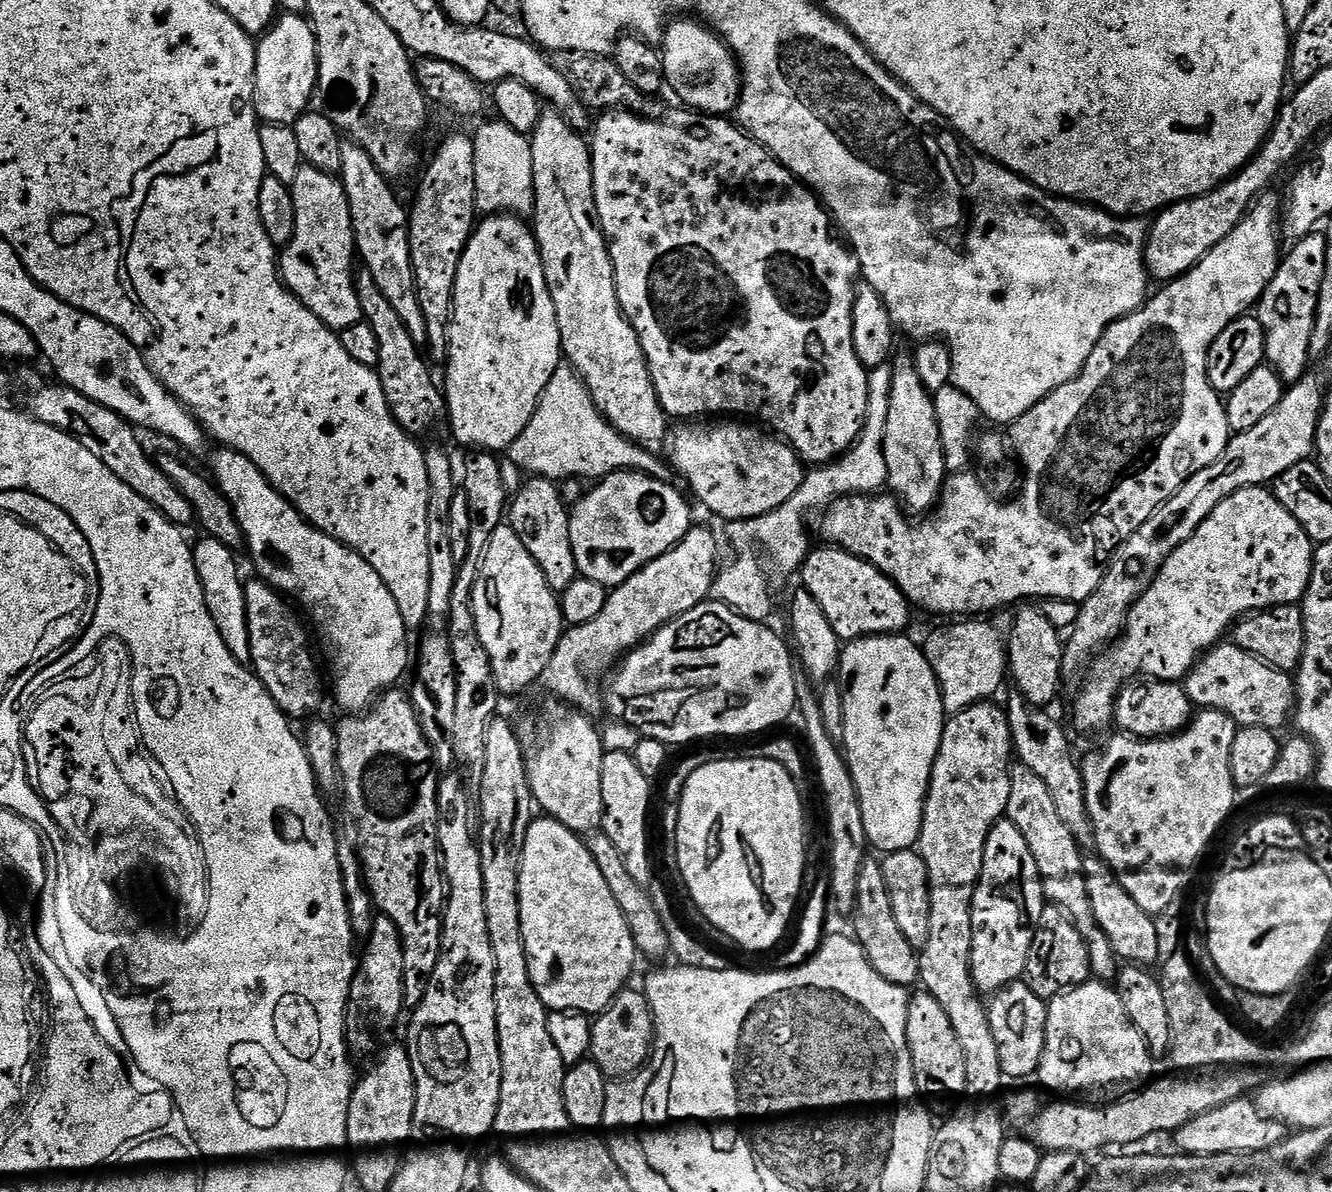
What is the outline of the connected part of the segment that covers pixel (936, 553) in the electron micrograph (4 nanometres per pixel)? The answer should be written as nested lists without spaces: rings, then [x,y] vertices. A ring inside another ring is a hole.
[[[1269,190],[1262,196],[1256,197],[1247,214],[1186,274],[1182,274],[1176,280],[1169,280],[1163,285],[1160,293],[1153,295],[1144,301],[1144,304],[1128,316],[1123,316],[1118,322],[1114,322],[1104,331],[1102,338],[1094,346],[1090,358],[1086,358],[1086,366],[1076,375],[1074,380],[1058,386],[1046,398],[1042,398],[1022,418],[1013,420],[1010,425],[1010,444],[1018,457],[1018,463],[1022,469],[1022,483],[1018,489],[1018,495],[1011,502],[994,502],[994,497],[988,491],[983,479],[976,476],[972,470],[953,472],[945,479],[943,488],[940,489],[938,507],[931,513],[930,518],[924,518],[921,524],[911,524],[907,520],[905,509],[899,500],[891,494],[872,494],[869,496],[837,496],[827,508],[823,509],[820,520],[820,536],[825,545],[840,548],[843,552],[854,554],[858,558],[868,560],[879,572],[885,572],[902,590],[908,603],[917,609],[925,608],[928,612],[937,612],[940,616],[954,616],[950,618],[972,618],[976,612],[992,612],[995,608],[1004,608],[1007,604],[1019,605],[1021,602],[1031,601],[1032,596],[1041,596],[1041,601],[1069,600],[1083,602],[1098,590],[1098,586],[1104,577],[1104,570],[1108,567],[1112,553],[1130,534],[1168,501],[1180,487],[1185,484],[1198,470],[1210,466],[1220,457],[1222,450],[1226,450],[1230,439],[1230,429],[1227,422],[1227,410],[1221,393],[1208,377],[1208,351],[1212,344],[1239,316],[1251,313],[1260,302],[1260,296],[1270,286],[1274,274],[1278,270],[1282,259],[1282,200],[1275,196],[1275,191]]]

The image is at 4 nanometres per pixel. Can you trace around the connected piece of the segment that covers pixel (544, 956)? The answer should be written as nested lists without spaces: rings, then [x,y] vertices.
[[[551,818],[533,819],[532,824],[526,830],[526,838],[520,855],[520,877],[518,878],[518,898],[520,899],[520,914],[522,916],[522,942],[526,946],[526,958],[530,966],[530,982],[542,998],[544,1007],[554,1012],[583,1012],[585,1014],[599,1014],[605,1008],[610,1007],[612,1000],[619,992],[624,991],[628,980],[632,976],[632,967],[638,961],[638,953],[634,946],[634,938],[630,934],[630,926],[618,906],[614,902],[614,894],[610,894],[610,886],[606,886],[606,878],[602,878],[602,870],[598,870],[598,862],[590,854],[587,843],[577,833],[572,832],[566,826],[562,826]]]

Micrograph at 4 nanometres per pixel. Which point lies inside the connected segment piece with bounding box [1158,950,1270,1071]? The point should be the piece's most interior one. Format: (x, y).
(1202, 1034)

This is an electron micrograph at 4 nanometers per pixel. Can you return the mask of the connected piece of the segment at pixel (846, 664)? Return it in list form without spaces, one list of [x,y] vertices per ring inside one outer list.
[[[904,634],[866,636],[863,640],[845,643],[838,665],[839,679],[844,682],[852,680],[852,685],[847,685],[844,694],[846,734],[842,748],[856,784],[868,843],[873,849],[881,848],[884,854],[912,848],[920,839],[924,800],[928,797],[928,783],[946,723],[935,672],[924,657],[923,647],[906,637]]]

